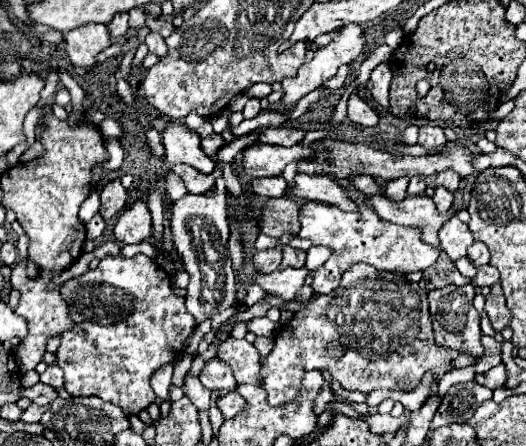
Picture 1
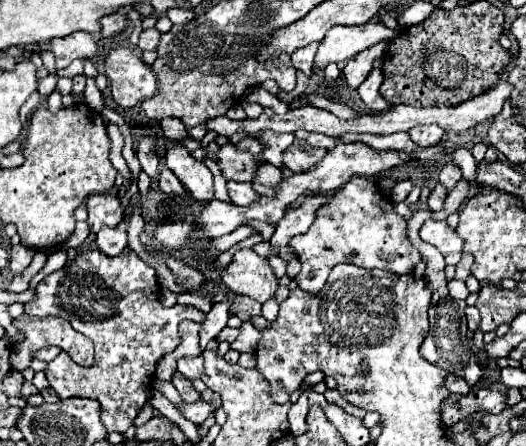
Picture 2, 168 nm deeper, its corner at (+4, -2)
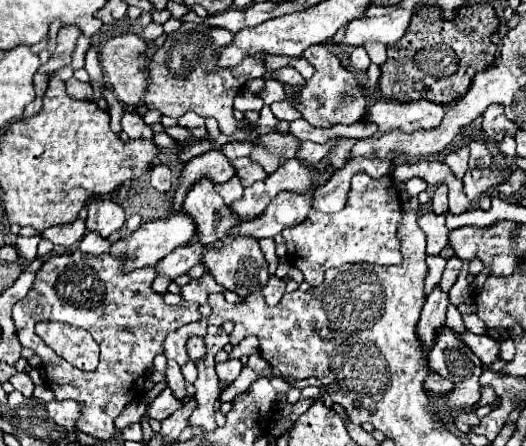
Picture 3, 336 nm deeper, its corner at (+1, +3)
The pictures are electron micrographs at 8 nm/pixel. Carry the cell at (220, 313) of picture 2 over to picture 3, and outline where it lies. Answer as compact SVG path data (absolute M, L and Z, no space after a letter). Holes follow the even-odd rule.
M197 321L197 323L183 325L183 327L181 327L179 331L175 331L175 333L169 333L167 339L165 339L165 345L163 345L163 347L165 347L165 357L177 361L179 365L185 365L185 363L189 361L187 349L185 349L185 343L187 343L189 335L205 337L205 335L207 335L207 327L199 327L199 321Z

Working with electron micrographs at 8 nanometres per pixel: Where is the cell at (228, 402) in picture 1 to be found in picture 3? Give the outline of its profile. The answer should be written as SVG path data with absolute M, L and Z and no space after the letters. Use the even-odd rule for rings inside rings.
M165 387L151 403L149 403L149 409L147 409L147 415L149 417L155 417L159 421L163 421L165 417L169 417L171 413L175 413L177 409L183 407L183 401L179 401L169 387Z

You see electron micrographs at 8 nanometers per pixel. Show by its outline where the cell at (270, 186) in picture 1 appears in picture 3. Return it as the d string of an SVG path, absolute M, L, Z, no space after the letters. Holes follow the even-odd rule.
M237 175L231 177L227 183L215 185L215 189L223 197L225 205L231 205L231 203L235 203L235 201L239 201L243 197L243 185L241 185L241 181L239 181Z

